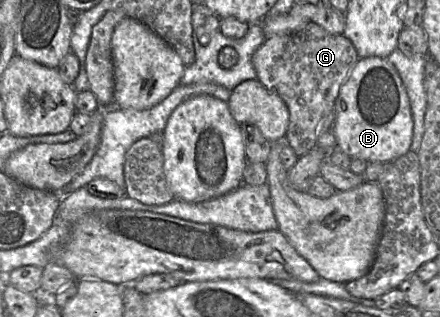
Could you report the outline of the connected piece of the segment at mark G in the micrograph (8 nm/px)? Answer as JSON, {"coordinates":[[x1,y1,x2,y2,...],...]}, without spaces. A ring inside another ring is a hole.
{"coordinates":[[308,23,300,31,267,37,254,52,252,62,256,71,256,78,270,92,277,94,288,107,289,124,284,141,298,157,306,155,317,146,319,123,329,112,335,112,340,87,358,59,359,56,354,45,344,34,330,34,314,23]]}

